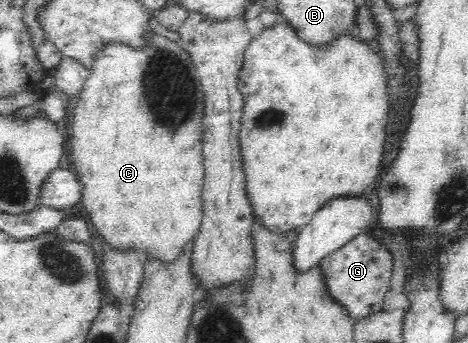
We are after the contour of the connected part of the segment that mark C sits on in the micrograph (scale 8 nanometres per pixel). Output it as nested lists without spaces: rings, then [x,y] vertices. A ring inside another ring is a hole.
[[[154,32],[143,37],[144,43],[137,48],[122,42],[102,42],[93,53],[93,60],[89,67],[89,76],[85,79],[80,93],[72,99],[69,118],[72,125],[72,171],[77,175],[82,186],[81,204],[90,214],[90,219],[96,231],[108,245],[119,249],[136,249],[145,252],[146,256],[158,256],[164,262],[171,262],[182,247],[199,232],[202,220],[202,189],[205,172],[203,168],[203,115],[204,96],[203,87],[194,60],[181,46]]]

